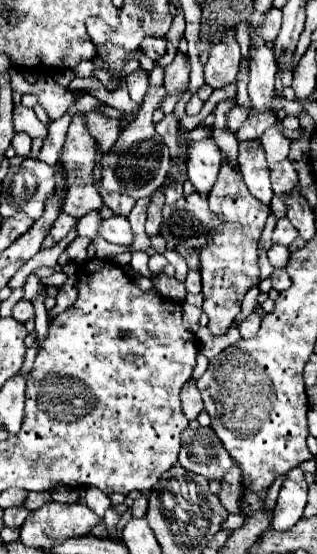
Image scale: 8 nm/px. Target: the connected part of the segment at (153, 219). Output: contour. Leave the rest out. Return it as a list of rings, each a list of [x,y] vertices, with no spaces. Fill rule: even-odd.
[[[152,198],[152,206],[148,206],[148,220],[146,220],[148,238],[154,238],[154,236],[160,234],[162,206],[164,206],[164,198]]]

